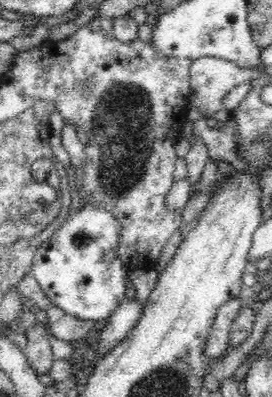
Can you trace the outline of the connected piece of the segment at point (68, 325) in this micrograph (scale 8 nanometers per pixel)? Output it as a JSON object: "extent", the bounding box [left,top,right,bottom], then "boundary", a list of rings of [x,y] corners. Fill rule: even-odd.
{"extent":[47,303,100,342],"boundary":[[[51,303],[47,306],[47,329],[53,337],[65,342],[85,341],[91,329],[100,329],[97,322],[89,322],[65,313],[61,308]]]}

